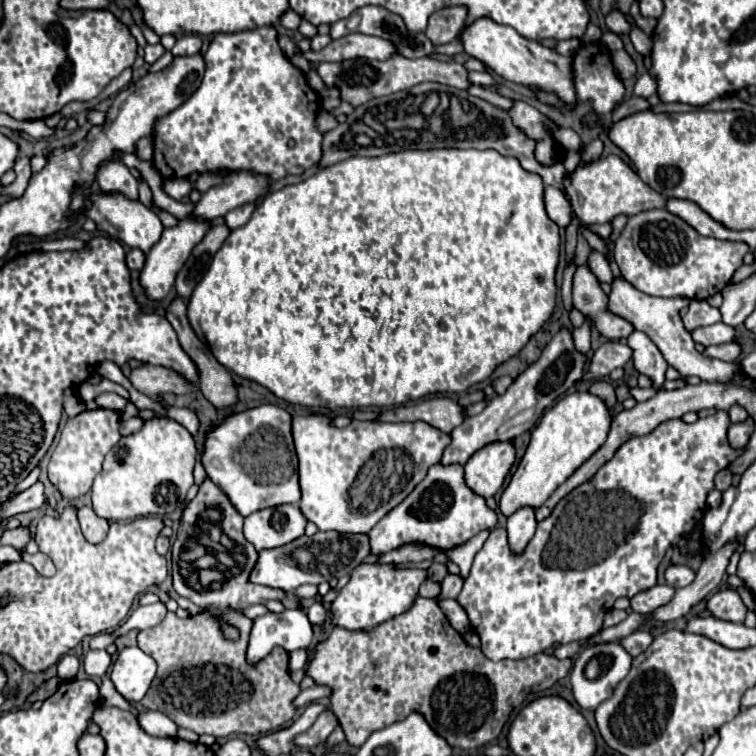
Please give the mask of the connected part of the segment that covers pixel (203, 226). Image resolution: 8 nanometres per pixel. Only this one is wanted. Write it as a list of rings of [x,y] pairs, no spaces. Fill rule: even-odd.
[[[186,216],[184,220],[180,220],[178,226],[166,228],[162,232],[160,240],[146,254],[146,262],[144,262],[144,268],[140,272],[140,286],[144,288],[144,292],[150,300],[164,300],[168,296],[170,286],[174,286],[174,278],[176,278],[178,270],[184,266],[192,248],[204,238],[204,232],[208,232],[208,228],[210,228],[208,222],[198,222],[192,216]]]

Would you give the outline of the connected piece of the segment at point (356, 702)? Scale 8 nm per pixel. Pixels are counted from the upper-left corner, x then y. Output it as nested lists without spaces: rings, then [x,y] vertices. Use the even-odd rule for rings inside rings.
[[[418,596],[418,598],[414,600],[414,604],[412,604],[404,614],[398,614],[398,616],[394,616],[394,618],[378,624],[378,626],[372,628],[372,630],[346,630],[346,628],[334,626],[334,630],[330,632],[330,636],[328,636],[322,644],[316,646],[316,656],[310,660],[310,666],[308,666],[306,674],[312,676],[312,678],[316,680],[316,684],[326,684],[326,686],[330,686],[330,688],[334,690],[332,696],[330,696],[330,700],[332,700],[332,712],[336,714],[338,722],[340,722],[340,726],[342,726],[342,730],[344,730],[344,734],[346,734],[348,744],[352,744],[352,746],[356,746],[356,748],[360,748],[374,730],[382,730],[382,728],[398,722],[398,720],[406,718],[410,712],[422,712],[422,714],[426,716],[426,720],[428,720],[428,724],[430,724],[442,738],[446,738],[446,742],[448,742],[454,750],[468,752],[468,748],[472,748],[472,752],[476,752],[476,750],[480,750],[482,746],[490,744],[492,740],[496,740],[496,738],[500,736],[500,732],[502,732],[504,724],[508,722],[510,714],[512,714],[516,708],[520,708],[522,702],[524,702],[530,694],[540,694],[540,692],[548,690],[548,688],[554,686],[558,680],[562,680],[570,670],[572,670],[572,660],[570,660],[570,658],[558,660],[556,656],[550,656],[550,654],[544,654],[544,652],[540,652],[540,654],[536,654],[536,656],[530,656],[530,658],[524,658],[524,660],[500,660],[500,662],[488,660],[488,658],[480,652],[480,648],[468,646],[468,644],[464,642],[464,638],[450,626],[446,614],[440,610],[440,606],[438,606],[436,600]],[[396,706],[402,706],[402,712],[396,712]]]

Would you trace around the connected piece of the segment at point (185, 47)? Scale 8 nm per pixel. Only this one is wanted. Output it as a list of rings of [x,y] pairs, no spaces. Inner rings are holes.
[[[190,34],[190,36],[182,36],[182,38],[178,38],[176,46],[174,46],[170,52],[172,52],[174,56],[192,56],[192,54],[198,54],[200,48],[202,48],[202,40],[200,40],[200,36]]]

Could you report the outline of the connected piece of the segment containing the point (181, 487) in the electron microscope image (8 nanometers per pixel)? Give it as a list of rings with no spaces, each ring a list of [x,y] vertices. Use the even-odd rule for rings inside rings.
[[[154,418],[144,422],[144,428],[140,432],[120,438],[120,442],[104,458],[102,472],[96,476],[92,486],[94,512],[106,520],[132,520],[142,516],[164,516],[174,512],[186,500],[186,492],[194,484],[192,470],[194,470],[196,454],[198,454],[196,442],[182,424],[170,418],[160,418],[160,420]]]

